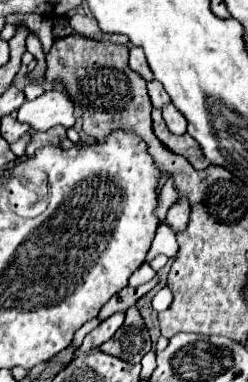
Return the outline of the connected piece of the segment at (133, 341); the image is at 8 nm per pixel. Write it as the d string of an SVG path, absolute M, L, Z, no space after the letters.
M137 307L127 309L125 323L119 327L113 339L109 339L99 347L99 351L119 357L127 363L139 363L149 349L151 349L151 339Z

